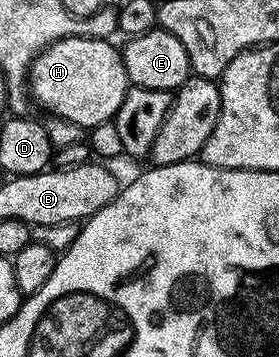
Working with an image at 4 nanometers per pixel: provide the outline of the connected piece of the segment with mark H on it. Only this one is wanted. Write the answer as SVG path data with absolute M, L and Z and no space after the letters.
M68 36L47 45L31 65L34 98L47 111L78 124L82 130L113 120L131 85L118 45L109 43L113 42Z

